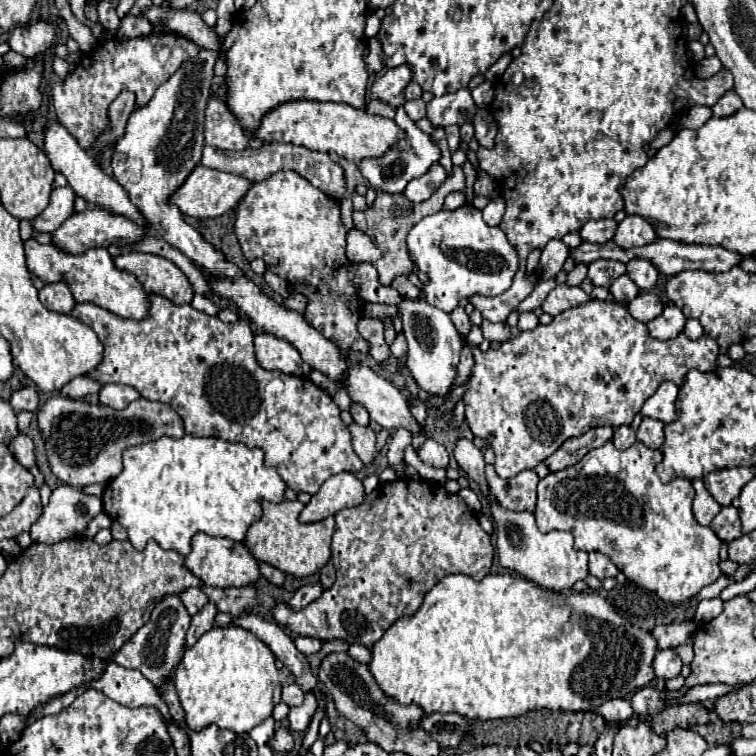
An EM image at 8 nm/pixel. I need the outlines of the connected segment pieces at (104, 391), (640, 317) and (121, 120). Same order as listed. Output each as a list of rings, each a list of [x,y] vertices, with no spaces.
[[[104,384],[98,392],[98,400],[102,406],[110,406],[114,410],[124,410],[132,400],[138,400],[140,394],[132,386],[122,384]]]
[[[640,292],[628,304],[630,316],[636,318],[638,322],[650,322],[650,320],[654,320],[662,312],[662,308],[664,308],[662,300],[656,294],[652,294],[652,292]]]
[[[122,92],[110,104],[110,110],[108,110],[110,128],[98,138],[98,144],[96,144],[94,152],[102,152],[108,142],[116,142],[124,134],[124,126],[126,126],[132,112],[134,112],[134,94],[132,92]]]

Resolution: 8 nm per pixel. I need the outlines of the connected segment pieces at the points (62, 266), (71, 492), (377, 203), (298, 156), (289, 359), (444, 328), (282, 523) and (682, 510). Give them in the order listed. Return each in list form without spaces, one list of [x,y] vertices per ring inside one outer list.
[[[28,240],[24,244],[24,250],[28,256],[30,272],[36,274],[44,284],[66,282],[76,302],[92,302],[122,318],[146,318],[146,310],[150,310],[150,294],[144,292],[142,284],[132,274],[116,270],[110,254],[104,248],[90,248],[82,254],[72,256],[60,252],[54,244],[38,244],[36,240]]]
[[[62,484],[52,492],[50,504],[44,508],[42,518],[30,528],[30,536],[34,542],[44,542],[44,544],[54,544],[66,538],[82,538],[86,524],[100,512],[102,512],[102,498],[88,496],[78,488]]]
[[[452,166],[452,172],[446,176],[446,180],[442,182],[442,186],[432,194],[432,198],[428,198],[426,202],[420,202],[420,204],[414,204],[412,206],[412,212],[408,212],[408,206],[404,206],[404,200],[408,200],[404,194],[386,194],[382,190],[376,192],[376,200],[362,212],[354,210],[352,214],[352,220],[354,220],[354,228],[364,232],[364,234],[370,234],[374,244],[380,248],[382,256],[378,260],[374,260],[374,268],[378,272],[378,280],[382,286],[392,286],[392,282],[398,278],[398,276],[410,276],[416,266],[408,254],[408,248],[406,248],[406,234],[412,230],[412,226],[416,226],[422,218],[442,210],[442,204],[444,204],[444,198],[446,194],[454,192],[454,190],[464,190],[466,188],[466,180],[464,180],[464,172],[460,166]]]
[[[270,142],[270,144],[264,144],[262,148],[248,148],[248,150],[236,152],[236,154],[226,154],[226,152],[220,152],[220,150],[212,148],[212,146],[204,146],[200,164],[206,166],[206,168],[222,170],[222,172],[242,174],[242,176],[246,176],[252,182],[260,182],[260,180],[276,174],[278,170],[294,170],[300,176],[304,176],[310,184],[314,184],[316,188],[320,188],[324,194],[328,194],[332,198],[342,198],[342,194],[346,192],[342,168],[334,160],[330,160],[328,154],[314,152],[314,150],[308,150],[304,146],[294,146],[294,144]]]
[[[268,332],[254,336],[254,348],[256,360],[264,370],[280,370],[284,374],[294,374],[302,378],[306,378],[312,370],[290,342]]]
[[[402,298],[398,308],[402,312],[402,322],[404,322],[402,332],[406,334],[406,340],[408,340],[406,366],[412,378],[424,392],[444,398],[450,392],[452,384],[456,382],[456,368],[460,362],[460,352],[462,352],[462,338],[458,330],[454,328],[446,312],[426,304],[424,300]]]
[[[264,500],[262,508],[264,508],[262,518],[250,526],[244,542],[254,554],[254,558],[272,564],[274,568],[294,576],[296,580],[304,580],[308,576],[318,574],[332,556],[330,542],[334,534],[334,516],[328,516],[326,520],[320,520],[320,522],[302,524],[298,520],[298,514],[302,512],[304,504],[300,500],[294,500],[294,502],[284,500],[282,504],[272,504]]]
[[[606,442],[604,446],[590,450],[576,466],[550,472],[538,482],[534,516],[544,534],[552,530],[572,532],[576,550],[602,552],[610,556],[618,570],[638,586],[658,594],[666,602],[684,602],[722,576],[718,560],[722,542],[710,526],[696,522],[692,512],[696,490],[692,488],[692,482],[686,478],[674,478],[668,484],[662,484],[656,474],[658,462],[662,462],[662,452],[652,450],[642,442],[636,442],[628,450],[618,450],[612,442]]]

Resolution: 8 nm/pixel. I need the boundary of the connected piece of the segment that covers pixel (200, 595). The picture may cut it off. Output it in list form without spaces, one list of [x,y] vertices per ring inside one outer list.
[[[186,588],[186,590],[182,590],[182,594],[178,594],[180,596],[180,600],[182,600],[182,604],[186,606],[186,610],[188,610],[188,614],[192,616],[192,614],[196,614],[204,604],[206,604],[206,594],[200,590],[200,588]]]

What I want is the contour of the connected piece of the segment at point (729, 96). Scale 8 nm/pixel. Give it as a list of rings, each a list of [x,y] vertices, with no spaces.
[[[726,92],[714,106],[712,106],[712,112],[714,112],[714,118],[726,118],[730,114],[736,114],[740,108],[742,108],[742,100],[738,98],[736,92]]]

